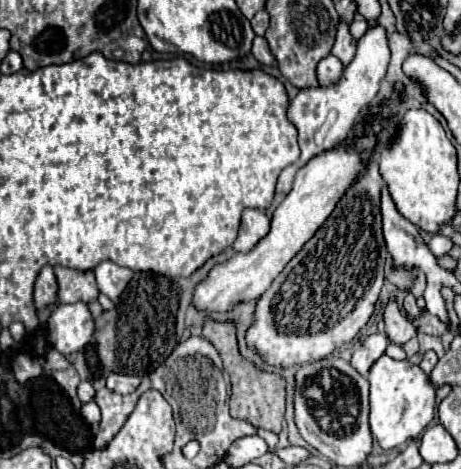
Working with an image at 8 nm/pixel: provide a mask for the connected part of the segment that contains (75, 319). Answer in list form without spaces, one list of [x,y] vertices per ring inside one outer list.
[[[83,302],[59,304],[47,320],[49,342],[61,354],[85,348],[93,338],[93,318]]]

